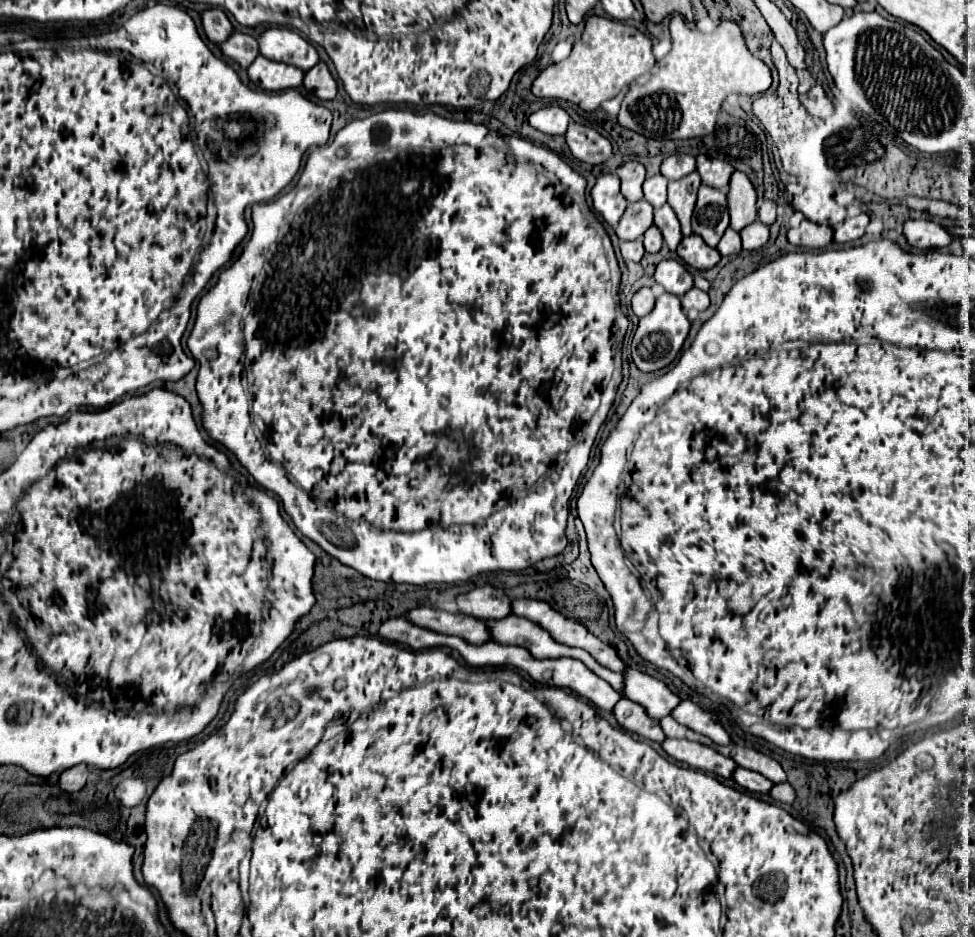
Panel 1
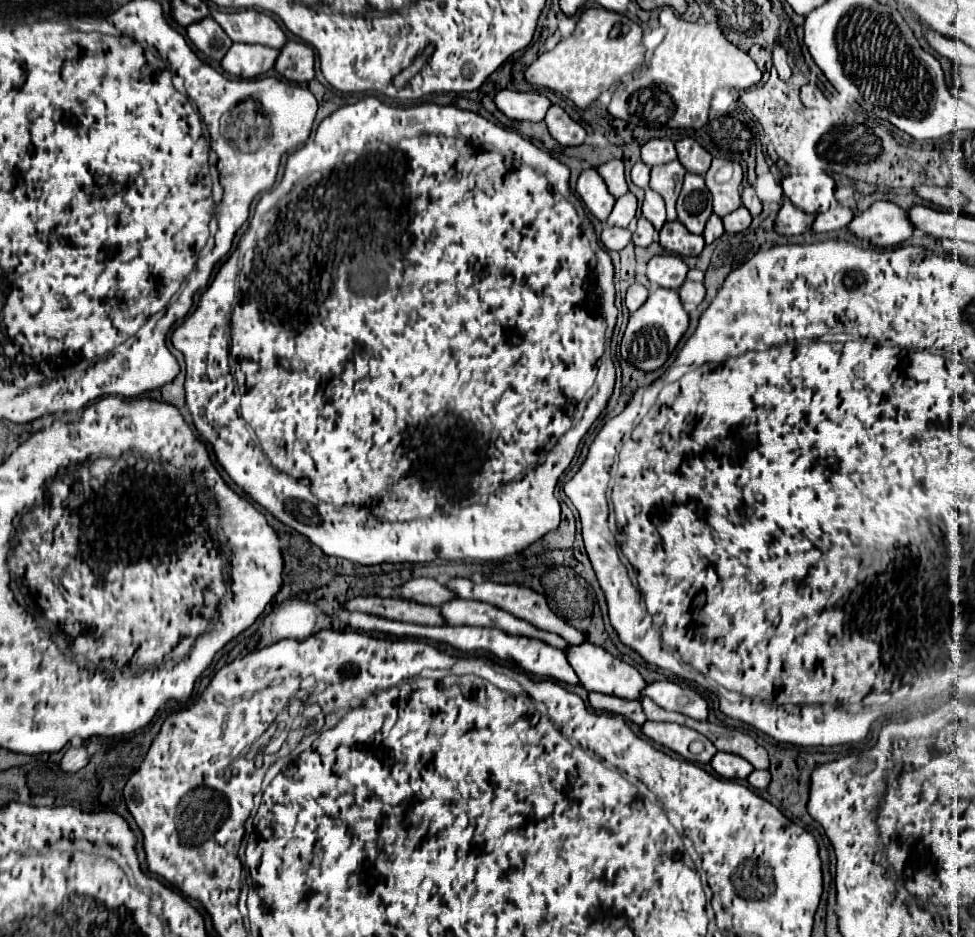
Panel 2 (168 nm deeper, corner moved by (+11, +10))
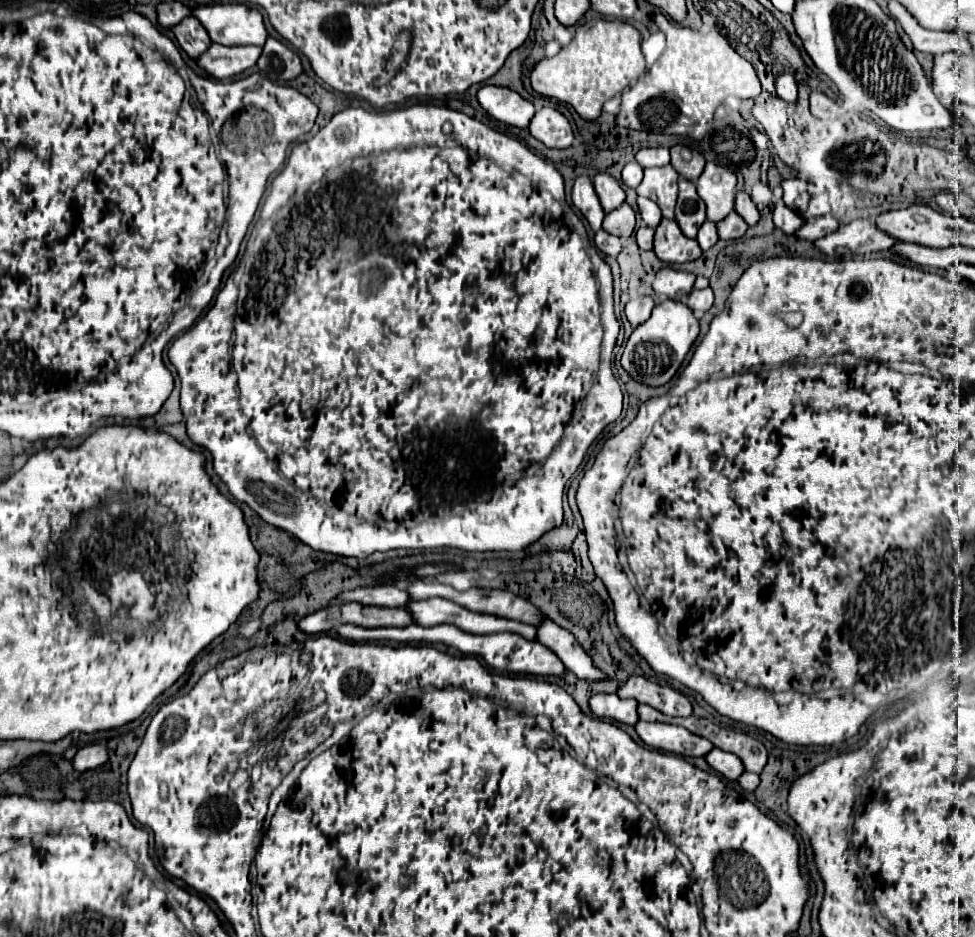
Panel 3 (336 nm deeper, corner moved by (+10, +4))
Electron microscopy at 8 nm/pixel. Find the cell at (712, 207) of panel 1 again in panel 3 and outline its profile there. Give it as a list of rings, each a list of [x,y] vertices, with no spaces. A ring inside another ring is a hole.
[[[680,178],[678,182],[680,192],[678,192],[678,204],[676,204],[676,222],[686,234],[686,238],[696,238],[698,226],[706,220],[706,208],[704,202],[696,194],[696,186],[690,180]]]

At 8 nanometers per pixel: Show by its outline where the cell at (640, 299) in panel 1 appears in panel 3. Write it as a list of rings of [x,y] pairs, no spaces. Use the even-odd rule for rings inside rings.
[[[636,296],[626,304],[626,318],[636,328],[638,324],[646,322],[650,318],[650,312],[654,308],[654,300],[650,296]]]

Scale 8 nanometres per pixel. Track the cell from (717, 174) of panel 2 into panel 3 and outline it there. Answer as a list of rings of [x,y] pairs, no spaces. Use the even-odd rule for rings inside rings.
[[[708,162],[702,176],[696,180],[696,188],[706,204],[706,218],[710,222],[720,222],[734,210],[736,176],[728,168]]]

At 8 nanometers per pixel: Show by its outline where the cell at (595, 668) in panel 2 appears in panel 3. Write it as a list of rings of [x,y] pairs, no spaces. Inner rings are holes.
[[[542,618],[542,622],[538,624],[536,642],[550,648],[564,662],[564,666],[578,678],[590,678],[590,680],[606,678],[606,674],[592,664],[590,656],[582,650],[576,638],[568,630],[554,624],[550,618]]]

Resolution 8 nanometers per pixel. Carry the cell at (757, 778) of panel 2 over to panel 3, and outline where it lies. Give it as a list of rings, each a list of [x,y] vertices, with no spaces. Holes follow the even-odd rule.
[[[742,772],[742,776],[738,778],[738,784],[740,784],[744,790],[752,792],[752,790],[760,784],[760,776],[758,776],[758,774],[752,774],[752,772]]]

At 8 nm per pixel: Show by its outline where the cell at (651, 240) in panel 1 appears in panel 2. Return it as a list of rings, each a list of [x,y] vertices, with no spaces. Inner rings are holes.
[[[643,216],[637,218],[637,228],[633,232],[633,244],[637,246],[649,246],[655,238],[655,230],[653,224],[649,224],[649,220],[645,220]]]

